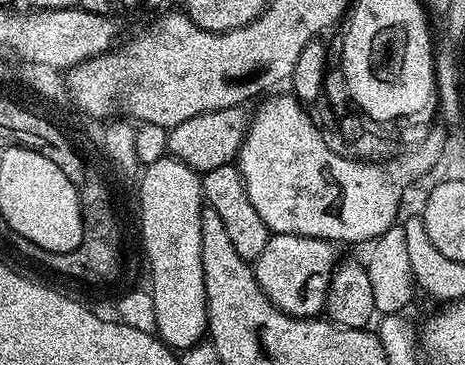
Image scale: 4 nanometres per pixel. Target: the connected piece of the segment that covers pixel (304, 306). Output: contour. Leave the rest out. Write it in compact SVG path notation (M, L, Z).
M271 234L264 253L253 260L254 276L260 289L285 315L297 319L313 319L323 314L330 279L339 262L335 244L328 239L317 239L307 235Z

